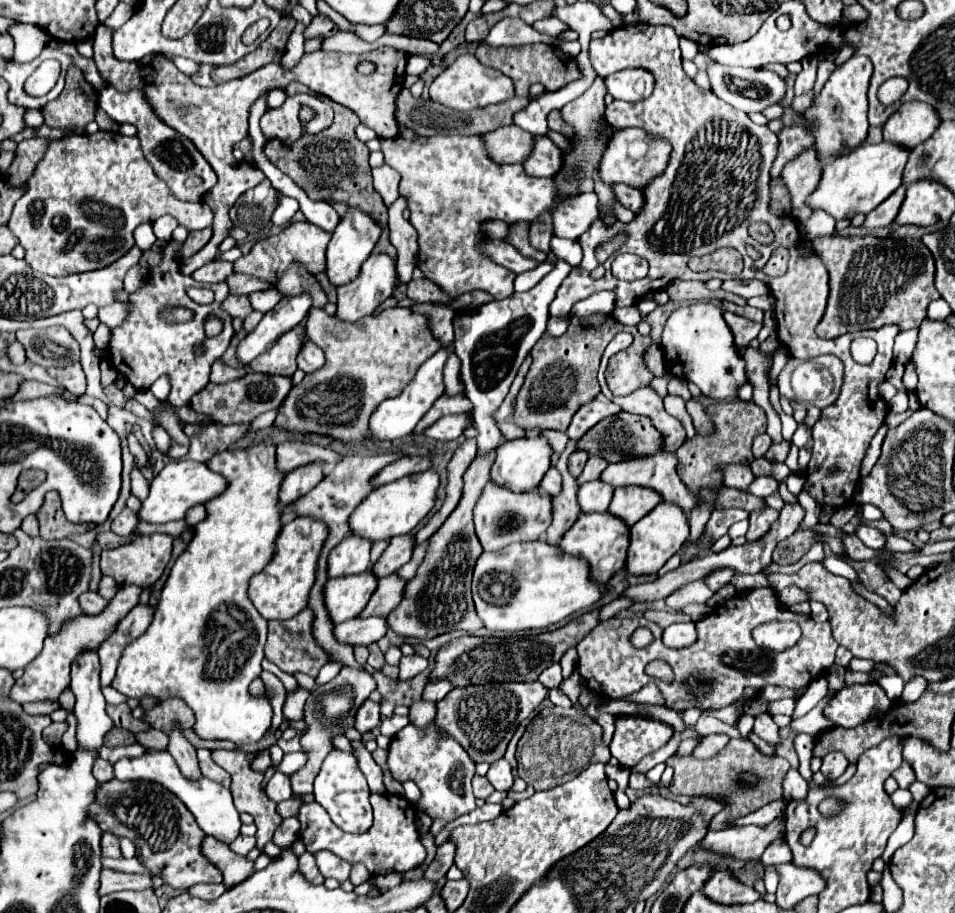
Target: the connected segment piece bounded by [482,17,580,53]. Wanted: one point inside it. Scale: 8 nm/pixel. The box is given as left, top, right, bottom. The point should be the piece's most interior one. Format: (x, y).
(509, 32)

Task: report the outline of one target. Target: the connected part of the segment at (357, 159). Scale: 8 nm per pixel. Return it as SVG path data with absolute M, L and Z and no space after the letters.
M326 99L326 103L334 109L334 123L328 129L316 135L302 135L290 145L282 143L280 139L270 139L264 147L264 153L268 161L286 173L300 189L304 189L312 201L344 203L368 213L370 217L376 217L376 221L380 221L382 235L374 247L374 253L388 253L392 259L396 259L396 249L388 239L388 209L372 187L372 169L368 165L370 149L354 133L360 121L350 109L336 105L330 99Z

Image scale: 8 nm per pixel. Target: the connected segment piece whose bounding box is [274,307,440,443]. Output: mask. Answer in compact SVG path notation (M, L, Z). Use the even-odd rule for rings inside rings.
M410 307L384 309L356 323L334 319L324 309L310 309L306 335L326 353L326 363L292 387L274 425L284 431L316 433L336 441L364 441L374 409L384 399L400 395L416 369L440 349L440 341L428 329L428 317L414 313Z

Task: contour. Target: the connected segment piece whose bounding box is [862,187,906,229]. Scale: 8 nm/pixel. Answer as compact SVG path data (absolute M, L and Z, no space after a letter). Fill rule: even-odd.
M906 187L896 189L896 193L892 193L892 197L888 197L888 201L884 201L884 205L880 205L880 209L872 209L872 213L866 215L862 227L868 227L868 229L888 227L894 221L896 213L904 201L904 193L906 193Z

